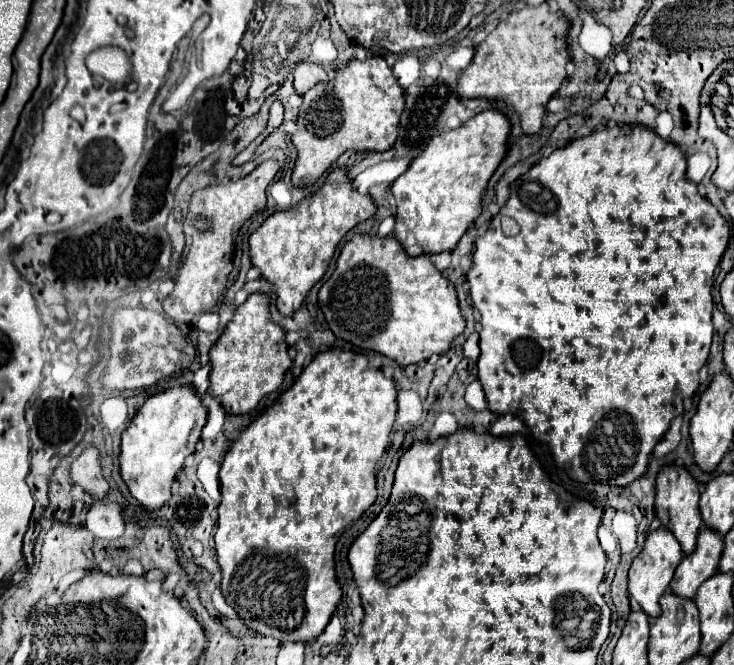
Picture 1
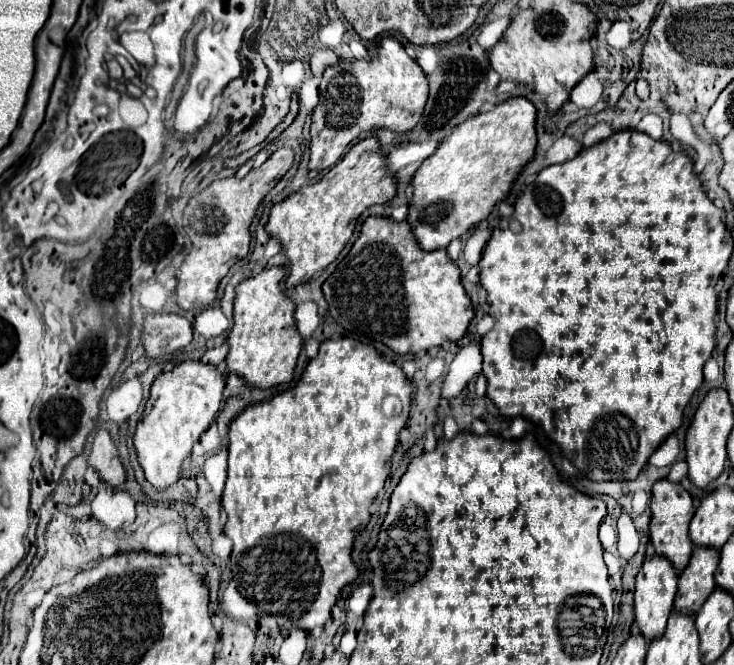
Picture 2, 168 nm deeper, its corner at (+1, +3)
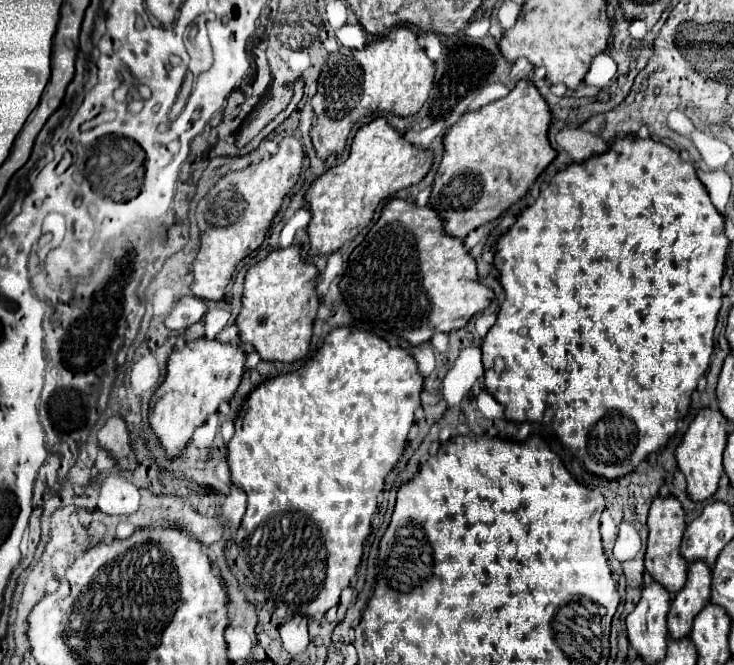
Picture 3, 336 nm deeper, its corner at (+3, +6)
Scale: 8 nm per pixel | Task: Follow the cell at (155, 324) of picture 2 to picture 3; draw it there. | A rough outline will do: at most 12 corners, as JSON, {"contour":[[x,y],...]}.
{"contour":[[184,296],[166,316],[164,326],[174,332],[200,322],[204,300]]}

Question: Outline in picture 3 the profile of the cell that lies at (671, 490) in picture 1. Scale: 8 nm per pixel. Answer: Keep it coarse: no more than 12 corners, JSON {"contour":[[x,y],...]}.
{"contour":[[656,496],[648,514],[646,572],[674,594],[688,562],[680,554],[684,508]]}

